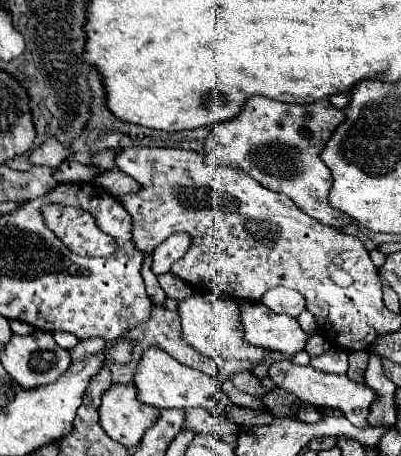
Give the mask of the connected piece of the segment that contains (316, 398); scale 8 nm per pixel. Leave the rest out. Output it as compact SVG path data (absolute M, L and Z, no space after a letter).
M283 359L283 361L277 361L273 363L269 369L267 369L267 377L281 389L293 393L295 397L299 397L301 401L305 403L311 403L315 407L319 405L325 405L325 407L333 407L333 409L339 409L355 427L361 427L365 429L367 427L367 413L369 413L369 407L371 403L377 399L375 391L363 383L355 383L351 379L347 379L347 375L331 375L331 373L321 373L317 369L313 369L311 365L307 367L301 367L301 365L295 365L293 361L289 359Z

